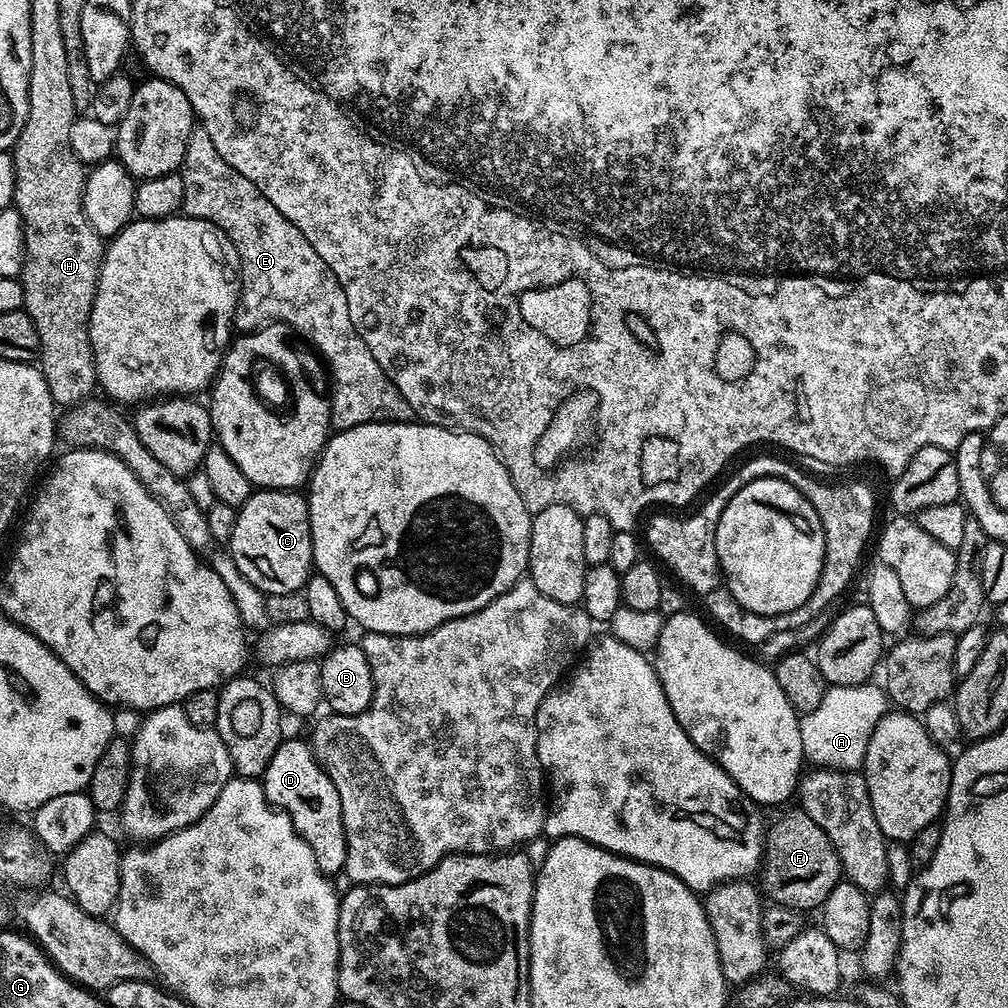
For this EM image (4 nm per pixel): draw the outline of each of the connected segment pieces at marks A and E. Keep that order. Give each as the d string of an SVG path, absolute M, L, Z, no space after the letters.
M879 683L829 687L822 702L818 702L818 710L810 710L800 716L805 757L813 765L822 768L863 769L866 746L870 746L870 734L874 734L874 726L878 726L878 722L889 711L888 694Z
M199 126L193 127L190 142L186 146L184 166L179 171L184 183L183 211L189 216L210 222L218 226L230 238L234 250L240 259L240 302L236 306L235 327L240 330L252 330L265 322L287 324L289 329L301 332L326 359L332 364L352 364L359 358L365 347L358 330L354 330L354 322L350 322L348 308L339 299L343 297L342 286L336 281L336 275L318 258L314 246L306 242L302 230L294 226L274 206L274 202L266 199L238 170L234 170L214 150L214 142L210 142L210 134Z

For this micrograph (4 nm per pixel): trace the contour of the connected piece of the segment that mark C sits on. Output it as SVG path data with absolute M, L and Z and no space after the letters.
M283 488L253 491L236 513L234 534L227 547L238 570L260 592L273 596L301 591L314 572L307 499L299 491Z

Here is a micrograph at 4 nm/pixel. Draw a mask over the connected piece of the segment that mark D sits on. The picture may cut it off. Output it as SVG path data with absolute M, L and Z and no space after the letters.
M281 739L270 766L266 766L262 777L266 798L275 808L283 808L301 838L314 850L314 858L325 874L343 873L346 862L346 830L342 822L342 802L334 782L326 770L316 761L316 754L307 739Z

